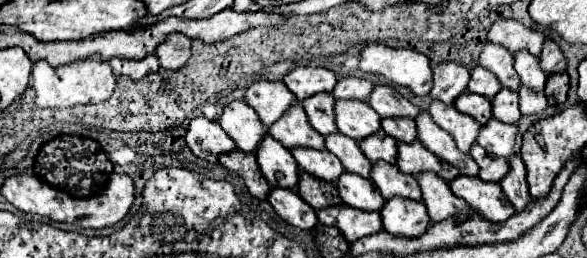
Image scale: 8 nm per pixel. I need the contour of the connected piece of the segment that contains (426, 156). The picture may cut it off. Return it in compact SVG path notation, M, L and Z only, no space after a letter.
M420 140L416 142L398 142L398 158L396 158L396 166L406 172L406 174L420 174L420 172L434 172L440 178L444 178L446 182L452 182L460 172L456 170L456 166L448 166L448 162L436 158L430 150L424 148L424 144Z

